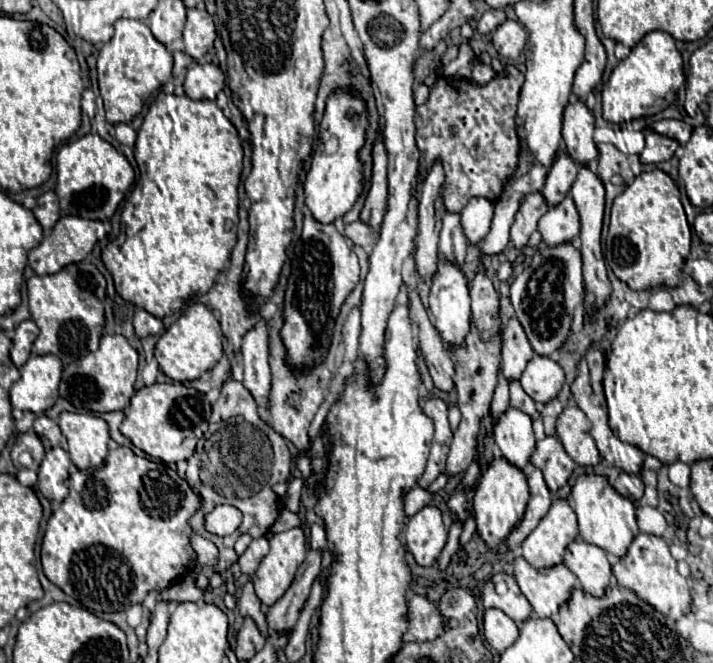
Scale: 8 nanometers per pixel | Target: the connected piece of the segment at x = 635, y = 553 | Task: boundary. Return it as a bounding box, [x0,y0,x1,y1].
[611,533,691,619]

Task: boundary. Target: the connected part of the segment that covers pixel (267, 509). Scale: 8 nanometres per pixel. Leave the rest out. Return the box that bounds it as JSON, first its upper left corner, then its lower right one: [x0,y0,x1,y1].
[189,377,293,573]

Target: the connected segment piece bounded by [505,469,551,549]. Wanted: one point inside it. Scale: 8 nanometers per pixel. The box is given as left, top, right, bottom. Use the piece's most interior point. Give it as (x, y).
(540, 501)

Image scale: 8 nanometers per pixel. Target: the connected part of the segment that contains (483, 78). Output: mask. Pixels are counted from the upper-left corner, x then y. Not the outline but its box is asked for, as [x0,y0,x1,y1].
[471,59,495,83]

